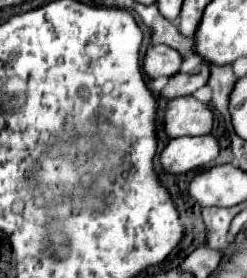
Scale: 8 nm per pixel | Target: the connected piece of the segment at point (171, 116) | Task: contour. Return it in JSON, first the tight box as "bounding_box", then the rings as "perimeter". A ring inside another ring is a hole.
{"bounding_box":[162,97,212,137],"perimeter":[[[176,97],[168,101],[162,113],[164,131],[168,137],[208,135],[212,131],[212,111],[194,97]]]}

